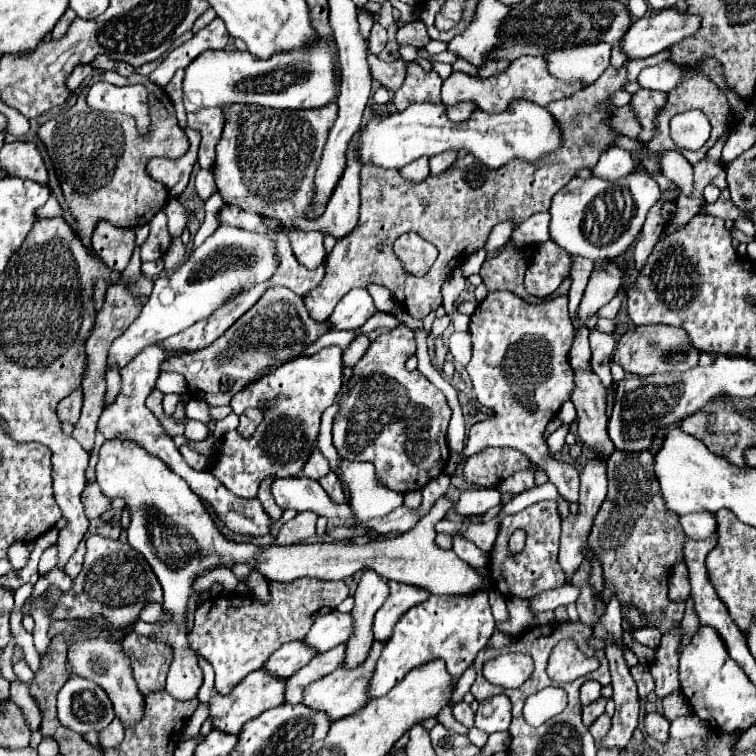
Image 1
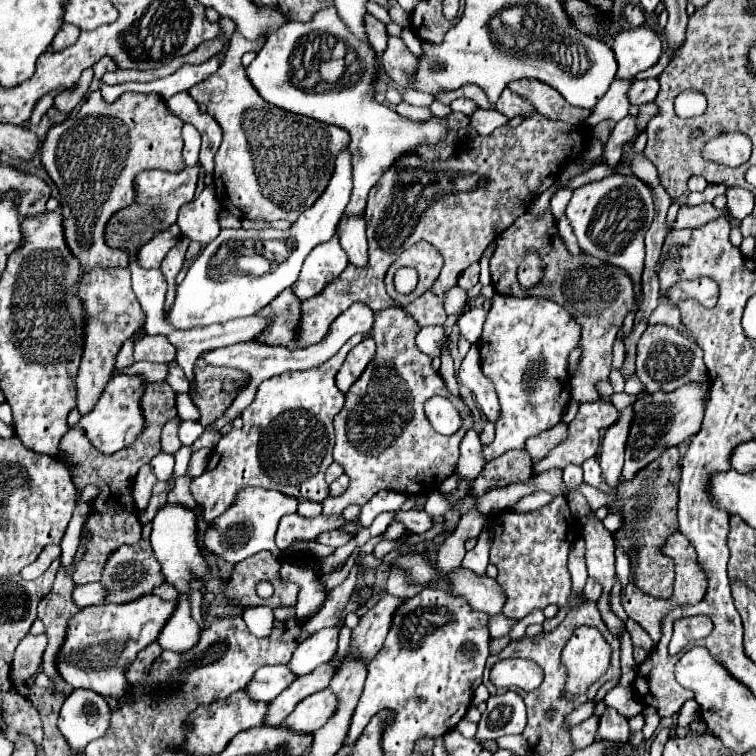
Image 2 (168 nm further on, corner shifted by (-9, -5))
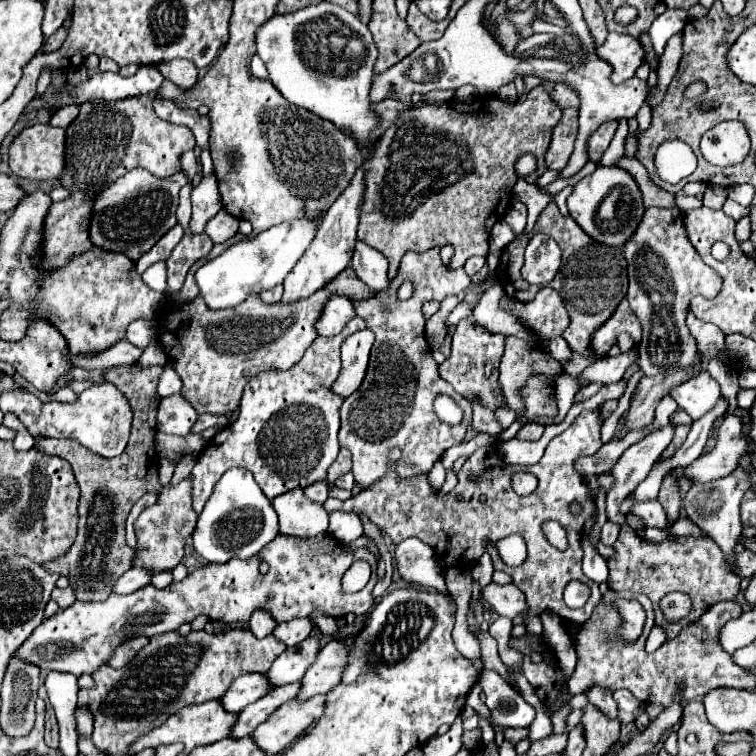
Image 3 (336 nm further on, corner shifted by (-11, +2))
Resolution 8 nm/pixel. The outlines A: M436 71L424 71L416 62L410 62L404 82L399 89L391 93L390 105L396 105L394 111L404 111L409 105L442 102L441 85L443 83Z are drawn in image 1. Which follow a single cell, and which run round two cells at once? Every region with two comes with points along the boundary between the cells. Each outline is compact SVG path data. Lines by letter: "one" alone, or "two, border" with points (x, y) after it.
A: one

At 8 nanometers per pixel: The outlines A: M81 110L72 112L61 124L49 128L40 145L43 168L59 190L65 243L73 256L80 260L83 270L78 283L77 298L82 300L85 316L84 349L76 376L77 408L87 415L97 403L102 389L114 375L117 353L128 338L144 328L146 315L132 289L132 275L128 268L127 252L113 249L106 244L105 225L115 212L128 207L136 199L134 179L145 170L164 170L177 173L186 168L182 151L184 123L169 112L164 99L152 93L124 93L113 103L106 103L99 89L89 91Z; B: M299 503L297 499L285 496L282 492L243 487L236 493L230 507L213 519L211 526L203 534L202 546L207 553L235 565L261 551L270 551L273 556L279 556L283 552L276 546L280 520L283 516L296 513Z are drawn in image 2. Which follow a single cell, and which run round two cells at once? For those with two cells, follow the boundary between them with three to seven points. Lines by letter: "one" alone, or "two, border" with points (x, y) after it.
A: two, border (127, 267), (95, 266), (83, 273)
B: one

